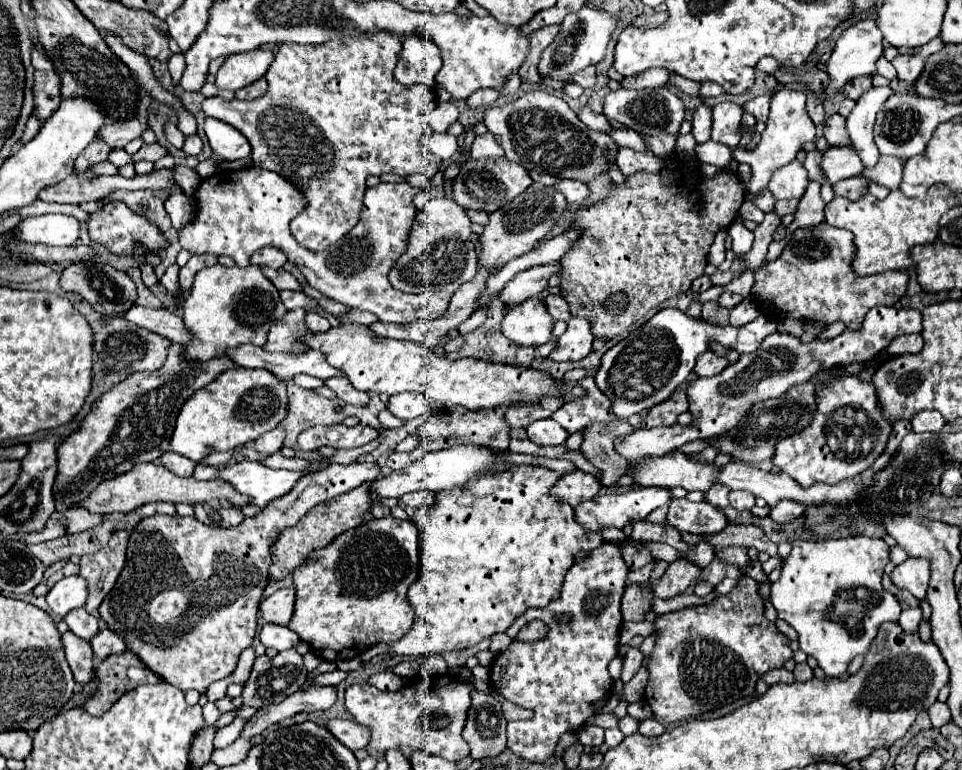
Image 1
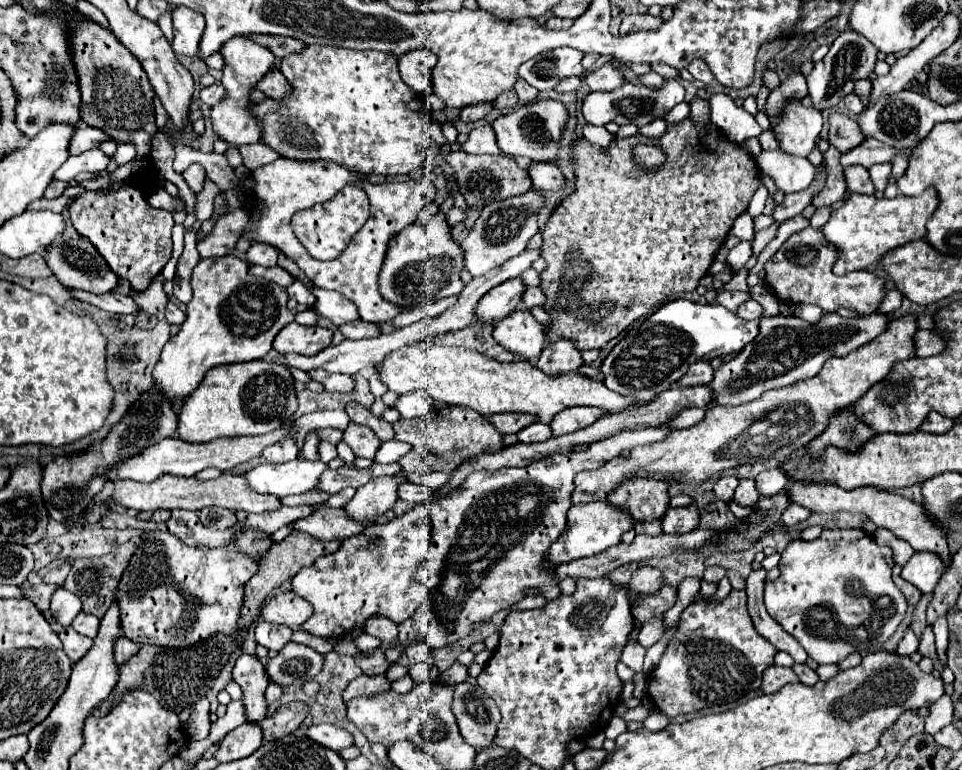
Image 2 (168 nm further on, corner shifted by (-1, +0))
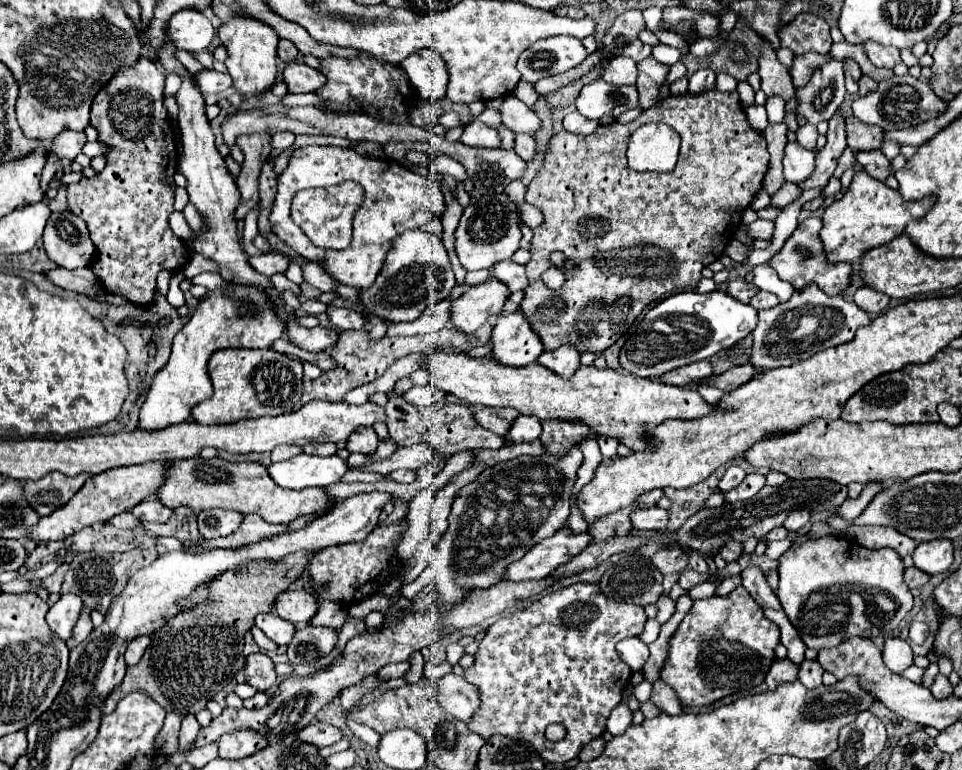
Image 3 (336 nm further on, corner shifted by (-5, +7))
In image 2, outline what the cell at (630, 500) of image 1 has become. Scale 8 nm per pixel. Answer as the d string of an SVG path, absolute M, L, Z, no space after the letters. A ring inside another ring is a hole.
M594 501L588 505L572 505L568 511L566 531L546 551L546 569L556 569L562 563L570 563L582 557L602 553L602 549L618 545L622 533L632 527L634 527L634 521L626 513L616 509L614 505L608 505L606 501Z

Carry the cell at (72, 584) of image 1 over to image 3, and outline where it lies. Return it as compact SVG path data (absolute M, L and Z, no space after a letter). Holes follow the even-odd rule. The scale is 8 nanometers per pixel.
M62 594L60 600L48 610L48 626L56 632L62 640L72 636L72 628L82 614L82 598L78 594Z

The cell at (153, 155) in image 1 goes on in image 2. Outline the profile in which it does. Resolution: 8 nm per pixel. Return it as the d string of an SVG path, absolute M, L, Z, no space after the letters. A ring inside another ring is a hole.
M120 143L116 153L110 157L112 161L116 161L118 165L126 165L134 159L134 145L132 143Z

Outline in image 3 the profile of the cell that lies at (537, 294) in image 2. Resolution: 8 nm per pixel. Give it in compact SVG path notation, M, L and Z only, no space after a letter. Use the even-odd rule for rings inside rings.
M512 260L498 262L498 266L492 268L492 276L502 280L510 288L510 292L522 292L528 288L528 278L526 278L524 266L514 264Z

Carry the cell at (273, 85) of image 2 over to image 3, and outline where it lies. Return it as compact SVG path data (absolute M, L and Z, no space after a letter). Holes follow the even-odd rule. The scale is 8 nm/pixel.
M292 62L292 64L288 64L284 68L282 80L286 82L288 92L292 92L292 94L314 92L314 90L318 90L318 86L322 86L326 82L318 70L306 66L304 62Z

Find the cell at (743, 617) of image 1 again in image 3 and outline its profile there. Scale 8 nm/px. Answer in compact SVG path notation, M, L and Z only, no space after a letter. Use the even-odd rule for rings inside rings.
M744 586L734 588L728 596L714 596L708 600L694 600L690 612L680 622L678 630L670 638L668 658L660 672L660 678L676 692L682 706L704 706L712 704L730 694L738 694L750 688L756 688L764 682L770 664L774 662L774 648L780 644L780 630L764 618L762 608L750 598Z

